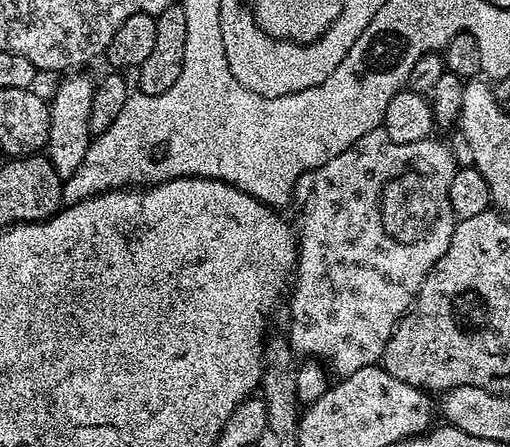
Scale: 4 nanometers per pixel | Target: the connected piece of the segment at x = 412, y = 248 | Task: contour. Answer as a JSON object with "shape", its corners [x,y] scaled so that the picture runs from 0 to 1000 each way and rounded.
{"shape":[[[739,289],[718,298],[718,306],[702,306],[702,315],[686,324],[686,333],[663,342],[663,351],[647,351],[639,369],[590,387],[580,407],[576,436],[582,447],[596,445],[596,474],[588,481],[580,604],[576,640],[571,644],[571,651],[575,649],[573,734],[561,743],[561,756],[575,787],[596,799],[625,799],[647,823],[649,837],[659,843],[702,834],[702,826],[727,821],[751,805],[757,763],[765,763],[776,720],[808,689],[816,660],[827,647],[827,629],[882,548],[882,530],[898,497],[892,477],[882,468],[882,405],[896,378],[898,362],[894,365],[892,351],[886,349],[884,333],[875,322],[861,320],[855,306],[841,306],[827,315],[804,315],[804,324],[780,324],[780,315],[765,315],[765,306],[753,291]]]}

